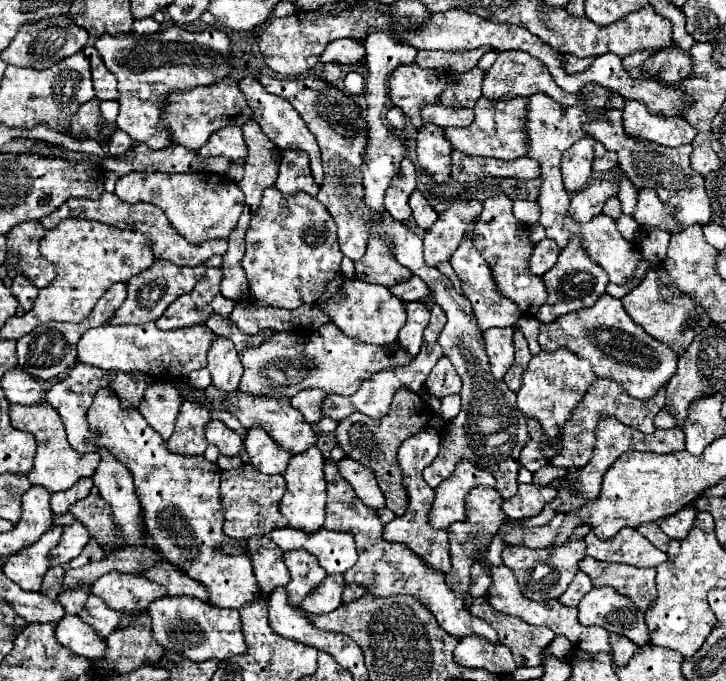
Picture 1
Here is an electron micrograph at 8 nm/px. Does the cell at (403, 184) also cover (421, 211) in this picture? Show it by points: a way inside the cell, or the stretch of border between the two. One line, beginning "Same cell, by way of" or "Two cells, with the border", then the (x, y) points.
Two cells, with the border (412, 220), (412, 210), (410, 209), (408, 201), (410, 195), (417, 188)

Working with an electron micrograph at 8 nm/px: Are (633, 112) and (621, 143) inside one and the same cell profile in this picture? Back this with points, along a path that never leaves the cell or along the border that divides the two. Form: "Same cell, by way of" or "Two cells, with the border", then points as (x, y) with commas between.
Two cells, with the border (622, 110), (624, 131), (630, 137), (671, 148), (692, 144)

